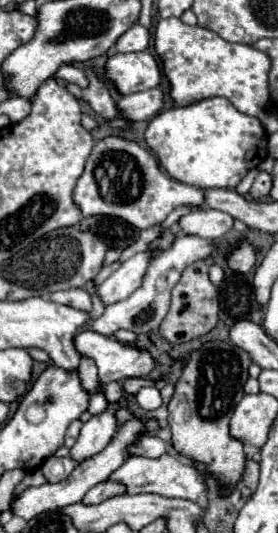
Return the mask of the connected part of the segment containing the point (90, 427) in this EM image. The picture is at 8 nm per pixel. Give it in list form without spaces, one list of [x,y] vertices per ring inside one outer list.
[[[110,405],[108,411],[92,417],[88,423],[84,423],[74,447],[70,449],[70,457],[76,463],[82,463],[82,461],[94,457],[112,441],[112,437],[116,435],[114,411],[116,411],[116,407]]]

